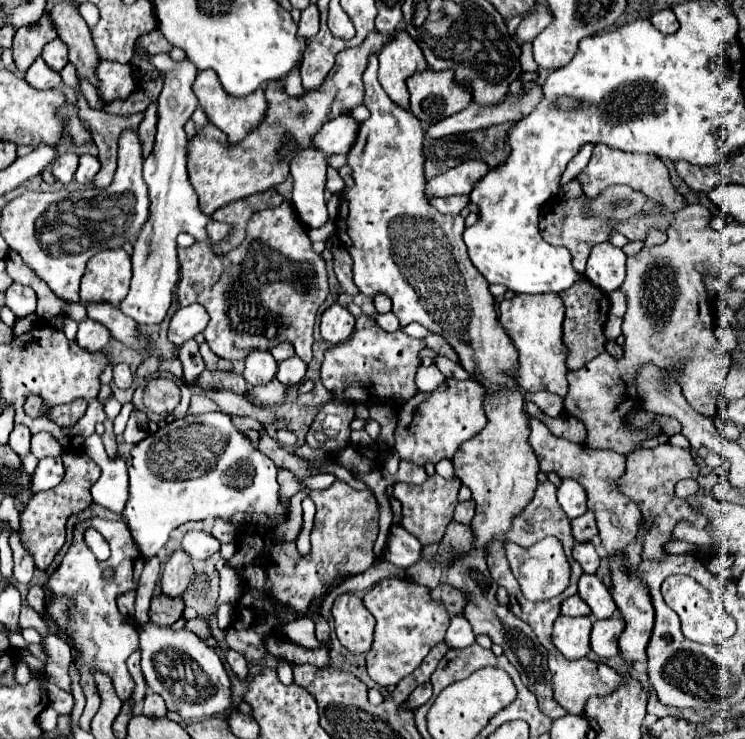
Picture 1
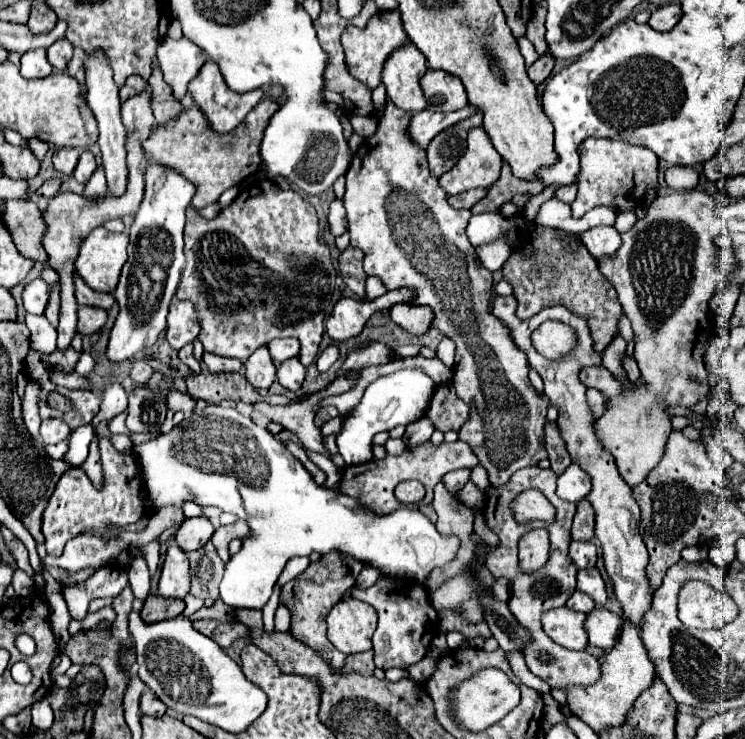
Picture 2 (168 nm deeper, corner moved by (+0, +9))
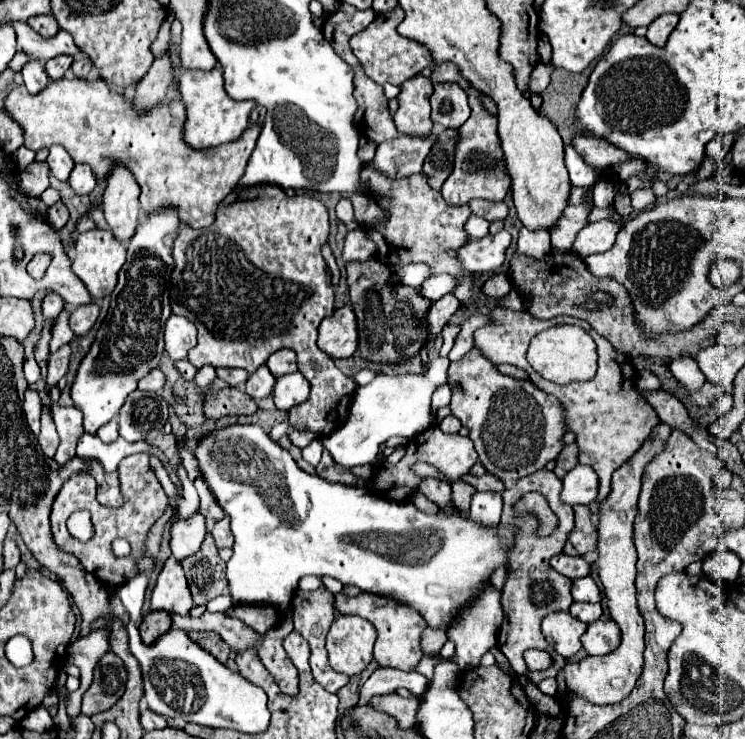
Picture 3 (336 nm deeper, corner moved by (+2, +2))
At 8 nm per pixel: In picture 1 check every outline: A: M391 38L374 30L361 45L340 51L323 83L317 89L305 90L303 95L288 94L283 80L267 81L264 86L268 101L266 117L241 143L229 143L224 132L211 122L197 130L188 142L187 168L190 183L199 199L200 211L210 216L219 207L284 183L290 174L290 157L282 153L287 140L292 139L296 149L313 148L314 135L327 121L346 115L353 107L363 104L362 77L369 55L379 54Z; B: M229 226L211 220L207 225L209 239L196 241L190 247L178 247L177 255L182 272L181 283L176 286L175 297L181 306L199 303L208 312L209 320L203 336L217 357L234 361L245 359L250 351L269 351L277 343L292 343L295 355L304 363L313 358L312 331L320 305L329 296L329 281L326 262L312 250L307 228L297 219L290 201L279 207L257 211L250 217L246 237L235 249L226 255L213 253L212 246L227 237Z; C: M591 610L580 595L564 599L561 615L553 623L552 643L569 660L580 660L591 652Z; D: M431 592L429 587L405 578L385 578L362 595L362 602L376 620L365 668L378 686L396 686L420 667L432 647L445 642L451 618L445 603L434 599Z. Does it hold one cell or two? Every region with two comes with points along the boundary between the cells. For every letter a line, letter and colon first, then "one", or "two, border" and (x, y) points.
A: one
B: one
C: two, border (561, 614), (566, 616), (590, 616)
D: one

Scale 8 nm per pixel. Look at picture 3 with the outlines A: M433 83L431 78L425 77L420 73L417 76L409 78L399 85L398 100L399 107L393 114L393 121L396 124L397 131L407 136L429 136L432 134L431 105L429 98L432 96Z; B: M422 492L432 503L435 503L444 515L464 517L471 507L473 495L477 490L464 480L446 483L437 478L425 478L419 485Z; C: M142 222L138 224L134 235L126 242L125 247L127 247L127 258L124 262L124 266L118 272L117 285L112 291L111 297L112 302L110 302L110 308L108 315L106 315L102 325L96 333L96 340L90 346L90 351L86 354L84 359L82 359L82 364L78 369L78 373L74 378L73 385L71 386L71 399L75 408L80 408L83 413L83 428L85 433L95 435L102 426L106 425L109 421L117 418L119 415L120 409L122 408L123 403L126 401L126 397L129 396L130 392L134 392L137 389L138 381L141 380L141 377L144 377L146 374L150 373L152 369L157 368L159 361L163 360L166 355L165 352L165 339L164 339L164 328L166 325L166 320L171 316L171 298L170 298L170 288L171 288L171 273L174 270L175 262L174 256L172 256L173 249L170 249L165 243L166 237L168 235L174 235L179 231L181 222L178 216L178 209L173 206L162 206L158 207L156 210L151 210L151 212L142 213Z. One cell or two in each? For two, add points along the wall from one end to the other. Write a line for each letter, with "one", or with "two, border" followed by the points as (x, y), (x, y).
A: one
B: two, border (451, 484), (450, 501), (456, 507), (466, 512)
C: one

